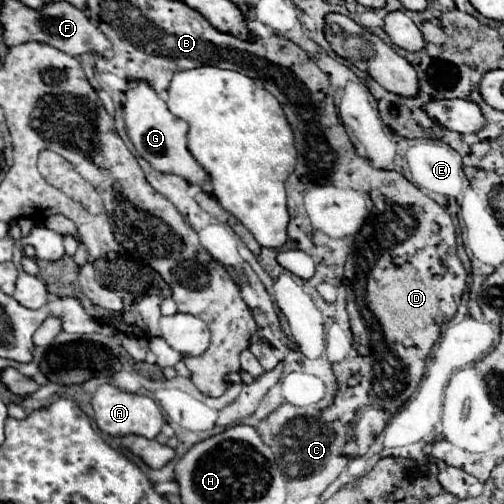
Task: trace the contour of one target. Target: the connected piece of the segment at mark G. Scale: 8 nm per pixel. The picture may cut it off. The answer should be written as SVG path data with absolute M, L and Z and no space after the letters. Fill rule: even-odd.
M145 80L131 82L131 88L125 92L125 104L123 104L123 120L129 140L133 142L135 150L159 172L177 174L193 184L203 186L209 176L207 172L197 164L197 160L187 150L187 122L173 116L167 110L167 104L159 98L159 94L149 86Z

